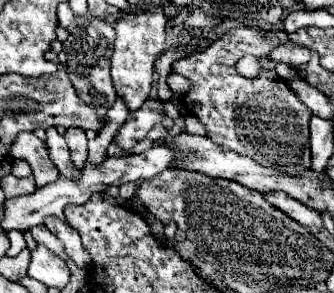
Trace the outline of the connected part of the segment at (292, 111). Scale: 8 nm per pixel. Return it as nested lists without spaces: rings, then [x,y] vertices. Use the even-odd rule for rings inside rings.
[[[236,27],[230,29],[228,33],[224,33],[220,39],[216,39],[210,47],[206,47],[200,53],[188,55],[184,59],[178,59],[172,63],[172,71],[178,75],[184,75],[188,79],[192,79],[192,89],[182,95],[182,103],[186,105],[188,113],[196,115],[208,131],[208,137],[222,145],[228,147],[240,155],[248,155],[254,161],[258,161],[260,165],[284,171],[288,175],[298,175],[302,169],[310,167],[310,117],[312,111],[294,95],[294,91],[286,85],[286,81],[280,79],[280,83],[272,81],[272,79],[264,79],[264,75],[260,75],[258,79],[244,79],[242,75],[236,73],[234,65],[240,57],[244,55],[268,55],[276,47],[288,43],[288,33],[284,31],[276,31],[276,29],[254,29],[254,27]]]

